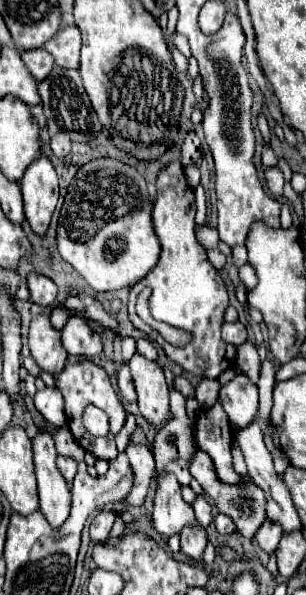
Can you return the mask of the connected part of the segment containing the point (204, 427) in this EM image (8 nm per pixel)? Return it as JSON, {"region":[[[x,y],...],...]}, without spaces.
{"region":[[[219,403],[199,413],[195,421],[195,435],[199,449],[207,451],[209,457],[213,459],[217,479],[227,485],[241,485],[241,477],[233,471],[231,463],[233,431]]]}

